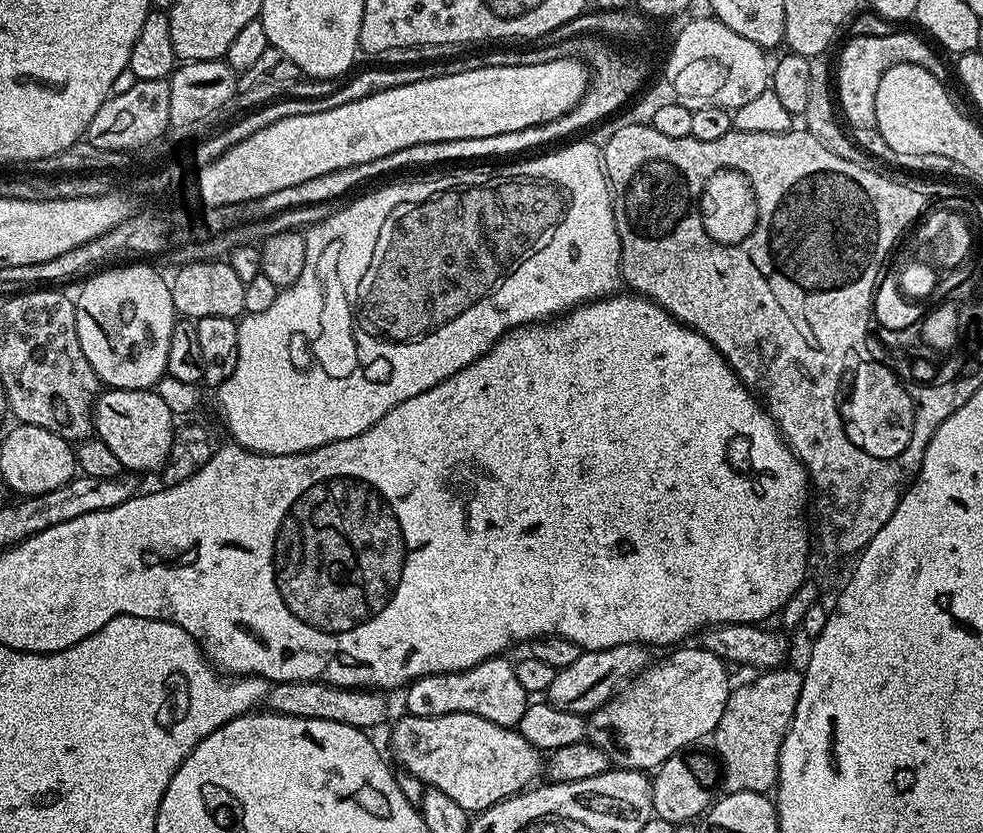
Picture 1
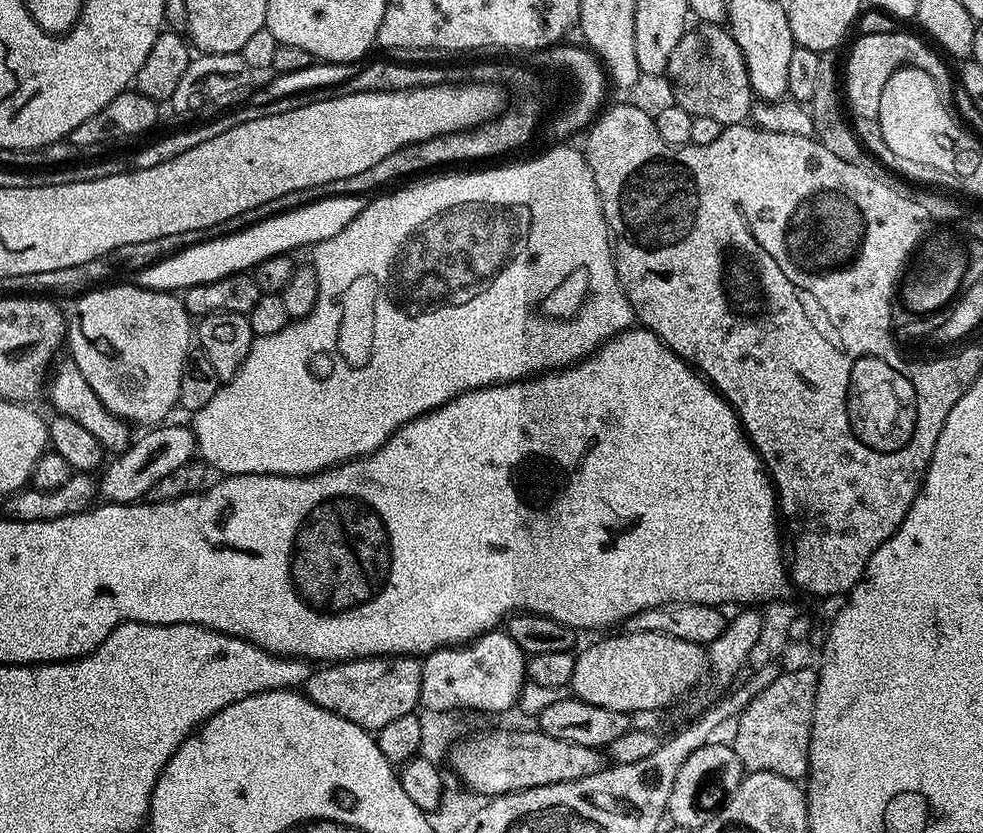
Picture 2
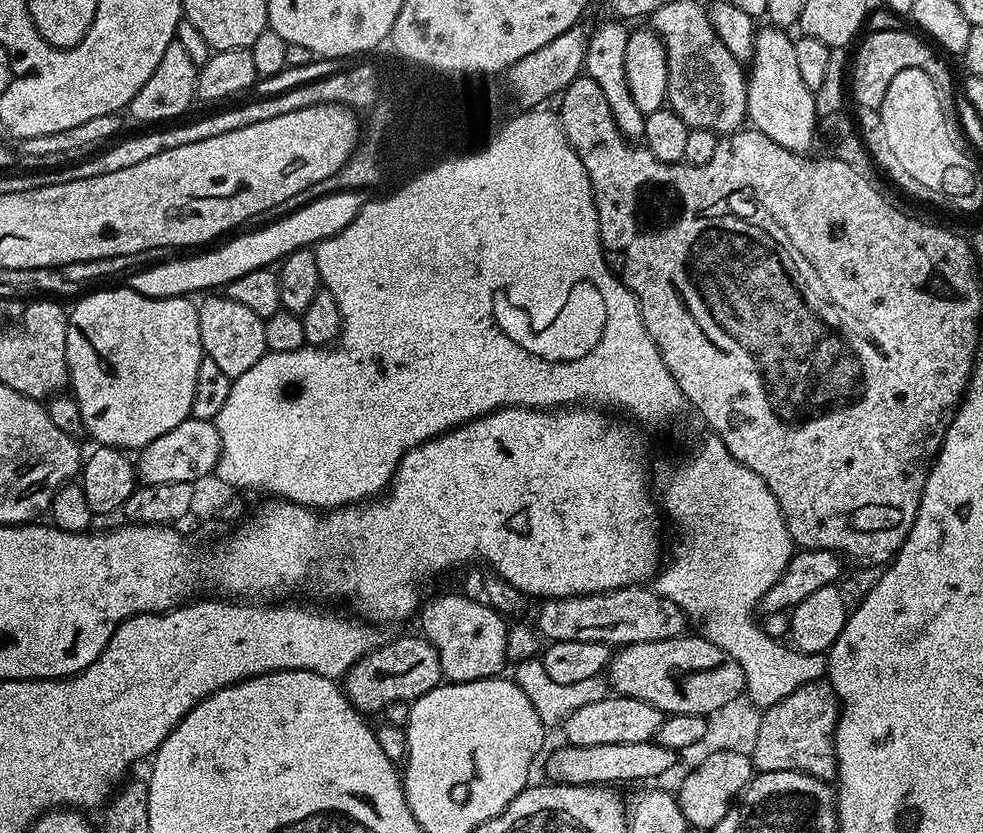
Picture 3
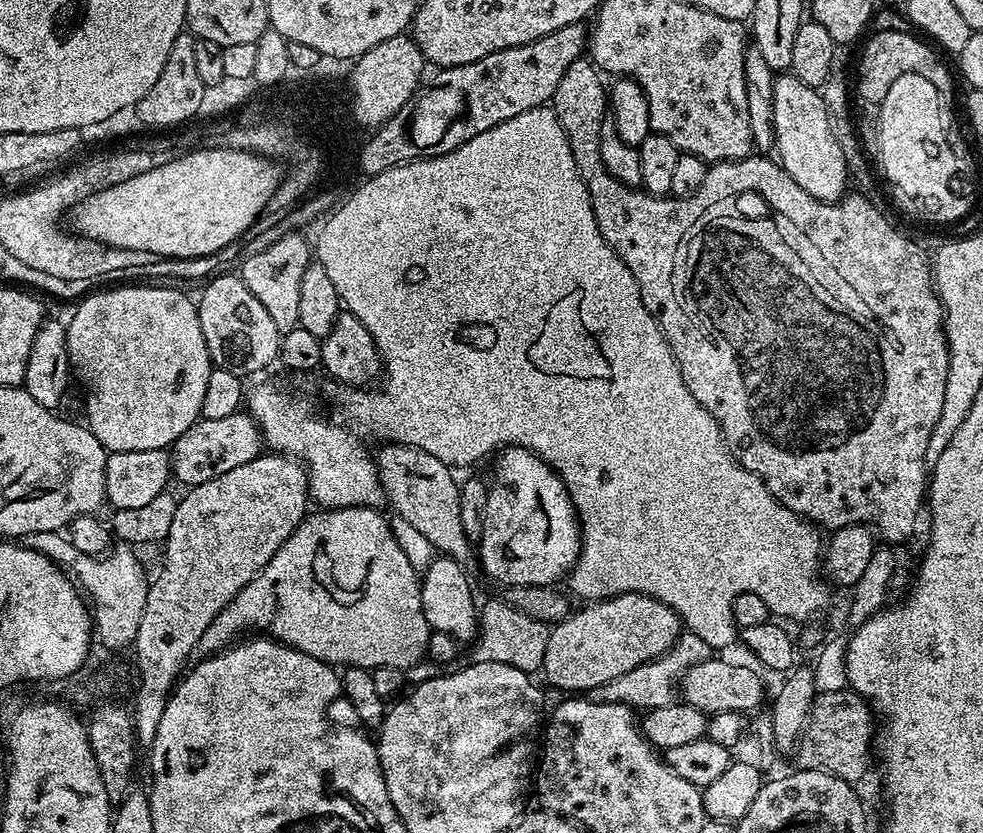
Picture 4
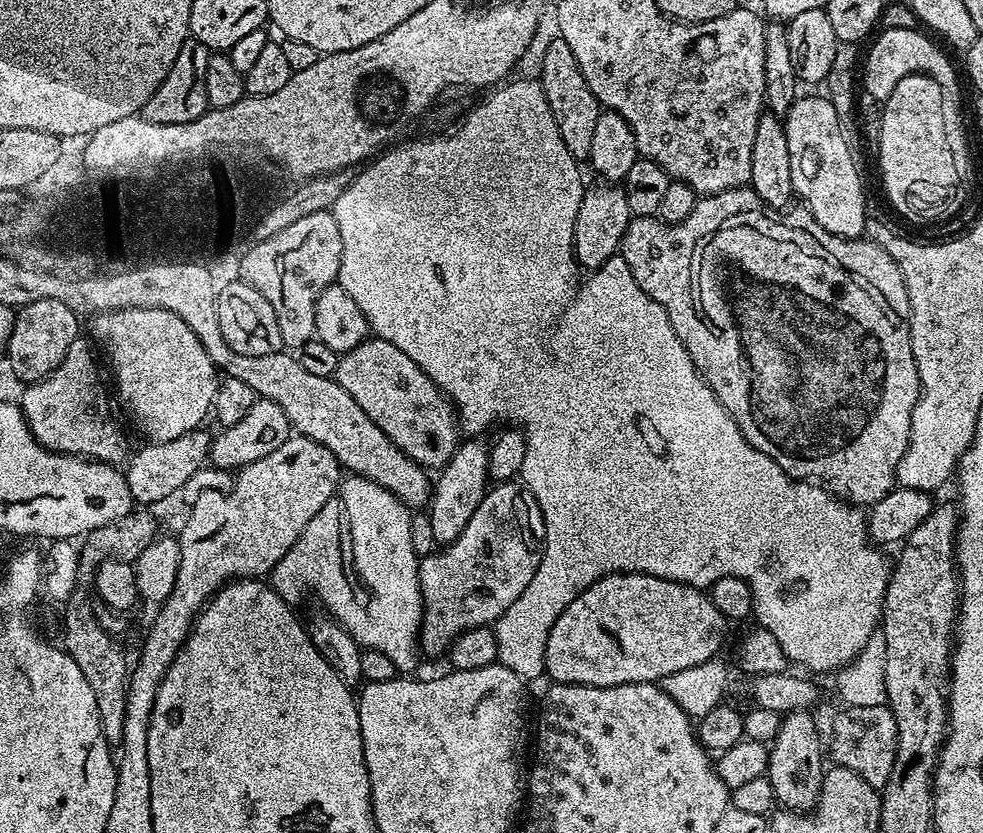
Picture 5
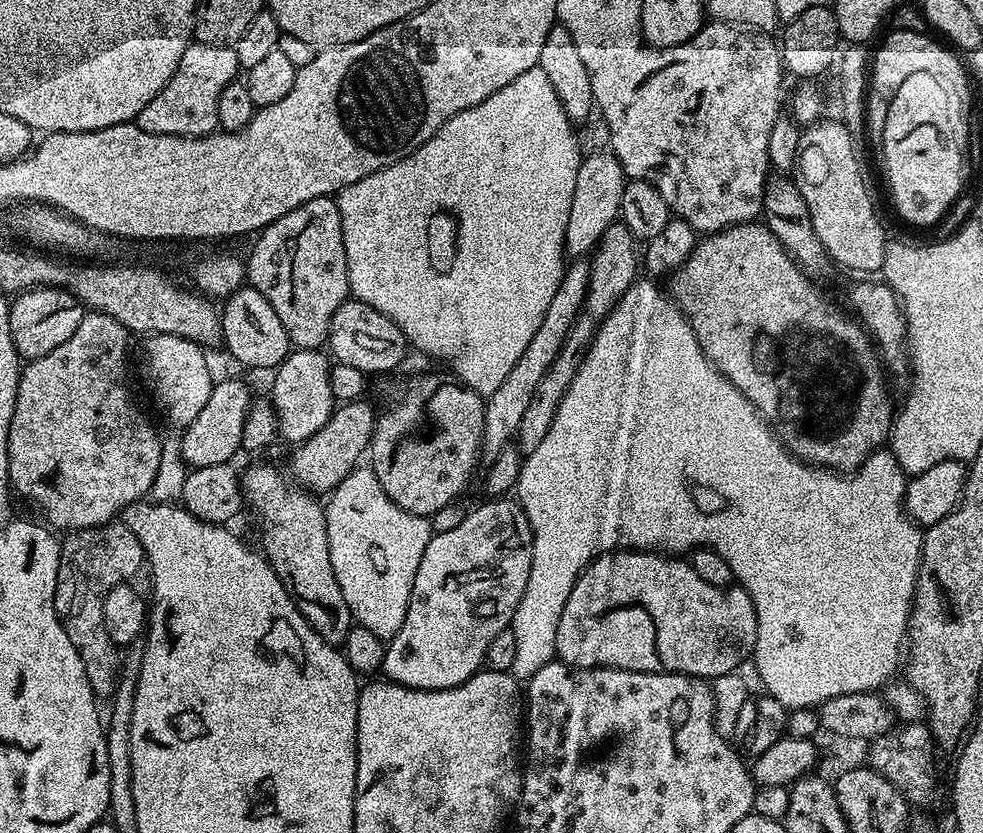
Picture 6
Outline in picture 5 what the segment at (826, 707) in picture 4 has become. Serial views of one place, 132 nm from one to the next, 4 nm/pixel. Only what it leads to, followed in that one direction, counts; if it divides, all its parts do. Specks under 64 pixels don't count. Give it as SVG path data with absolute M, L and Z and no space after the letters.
M885 705L862 706L861 708L845 707L844 712L840 712L832 720L832 752L830 748L830 756L832 756L837 765L842 768L849 768L858 774L858 778L866 778L866 782L870 782L870 786L874 786L877 790L883 790L886 782L890 778L890 770L894 770L894 762L896 761L896 727L894 726L894 714Z

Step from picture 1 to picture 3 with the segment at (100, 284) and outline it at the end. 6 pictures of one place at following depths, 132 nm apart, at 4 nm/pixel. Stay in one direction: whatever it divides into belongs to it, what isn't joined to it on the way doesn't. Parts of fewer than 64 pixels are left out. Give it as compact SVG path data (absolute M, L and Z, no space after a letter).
M108 288L105 292L92 292L89 296L81 295L75 301L77 303L68 312L68 329L66 330L66 362L68 363L68 378L70 381L71 395L76 397L78 410L82 414L84 432L96 439L97 445L105 448L119 448L121 450L139 450L145 448L154 438L166 434L166 430L174 430L178 422L189 419L192 415L192 403L194 402L194 382L198 382L198 366L204 359L204 347L200 341L198 330L197 305L191 304L192 300L187 295L152 298L143 297L132 288Z

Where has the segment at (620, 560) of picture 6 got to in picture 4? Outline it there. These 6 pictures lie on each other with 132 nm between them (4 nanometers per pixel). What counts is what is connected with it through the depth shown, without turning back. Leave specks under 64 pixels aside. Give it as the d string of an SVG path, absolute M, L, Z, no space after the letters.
M637 592L585 603L549 631L542 676L564 694L588 694L592 689L638 666L657 660L676 647L682 631L673 608Z

